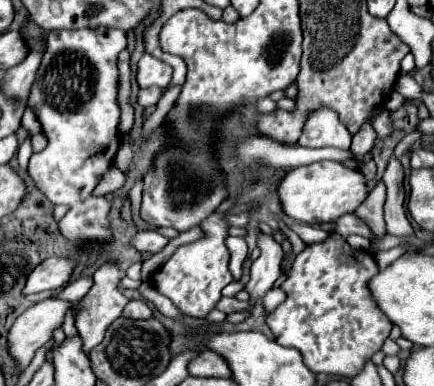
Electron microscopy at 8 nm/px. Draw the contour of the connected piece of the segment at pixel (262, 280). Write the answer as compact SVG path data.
M260 233L258 247L260 247L260 257L252 263L250 281L244 287L250 293L248 303L252 305L272 289L272 285L280 277L280 263L282 263L282 249L274 241L274 237Z

